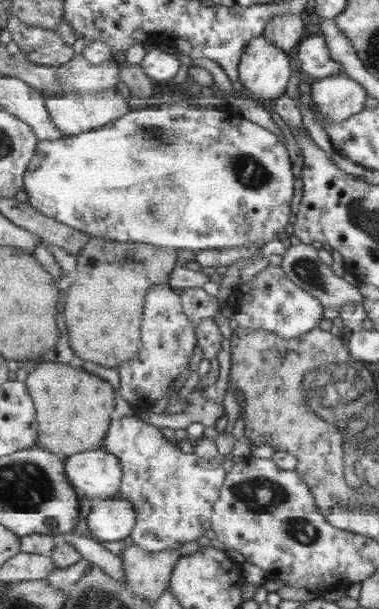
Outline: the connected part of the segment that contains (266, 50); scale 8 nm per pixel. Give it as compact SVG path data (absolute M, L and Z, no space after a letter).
M257 36L244 48L238 62L238 81L247 90L248 97L252 101L266 103L275 101L285 94L285 84L291 74L291 59L287 53L269 43L263 36Z

